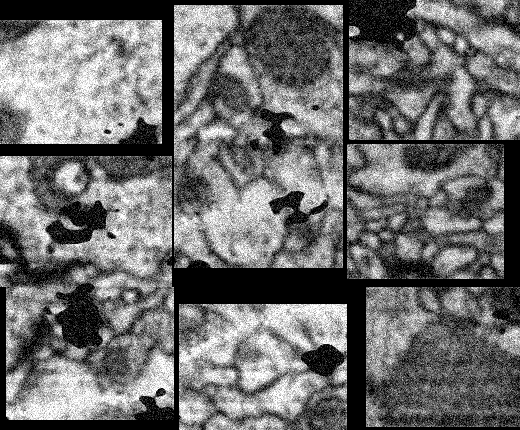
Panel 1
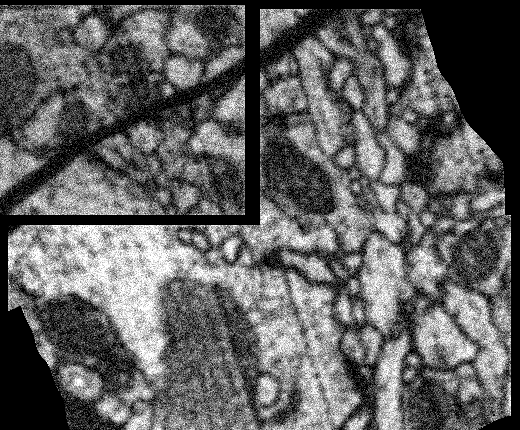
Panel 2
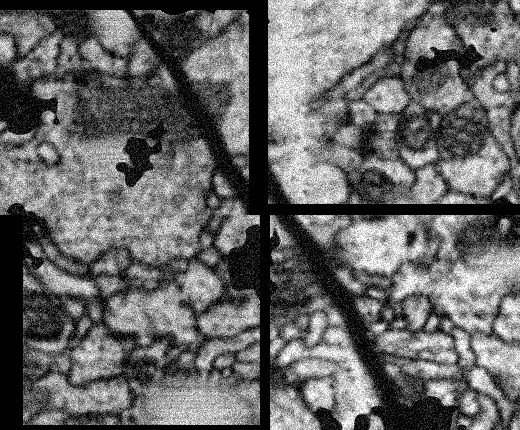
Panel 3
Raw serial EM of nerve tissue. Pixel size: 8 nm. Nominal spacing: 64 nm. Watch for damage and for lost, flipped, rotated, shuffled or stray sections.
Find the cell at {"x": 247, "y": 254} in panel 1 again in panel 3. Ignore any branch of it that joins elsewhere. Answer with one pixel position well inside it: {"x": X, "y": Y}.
{"x": 385, "y": 246}

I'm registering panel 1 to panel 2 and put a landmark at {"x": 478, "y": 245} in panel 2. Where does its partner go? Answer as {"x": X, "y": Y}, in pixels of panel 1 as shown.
{"x": 341, "y": 424}

